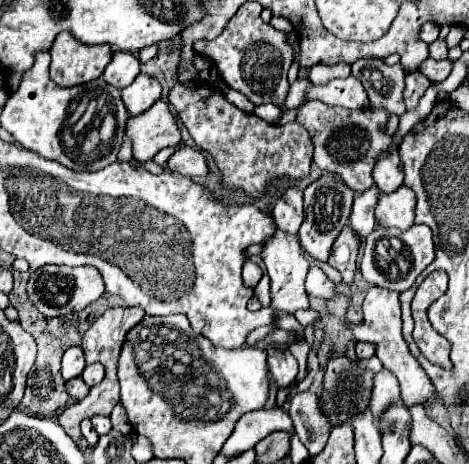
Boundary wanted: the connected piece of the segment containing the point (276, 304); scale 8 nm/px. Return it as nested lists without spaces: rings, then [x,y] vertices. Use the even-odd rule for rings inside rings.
[[[278,231],[274,235],[274,239],[270,239],[264,245],[262,259],[264,259],[264,265],[266,265],[268,275],[270,275],[270,297],[272,297],[270,307],[274,311],[284,311],[284,313],[290,313],[290,315],[294,311],[298,311],[298,309],[310,308],[310,305],[308,305],[308,293],[304,289],[304,279],[306,279],[310,263],[306,261],[306,257],[300,251],[298,237]]]

